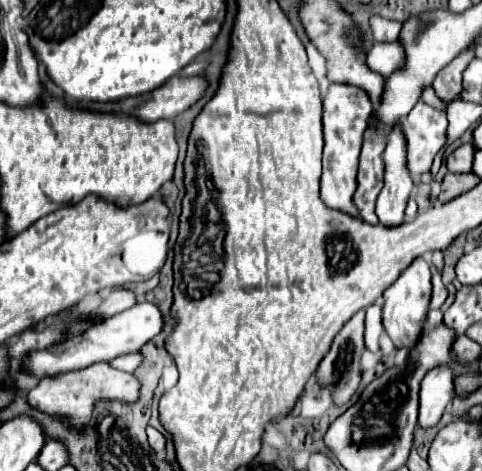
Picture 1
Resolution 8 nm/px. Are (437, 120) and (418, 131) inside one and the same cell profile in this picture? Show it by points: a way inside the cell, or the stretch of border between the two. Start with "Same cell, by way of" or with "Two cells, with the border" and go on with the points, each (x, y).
Same cell, by way of (433, 128)

